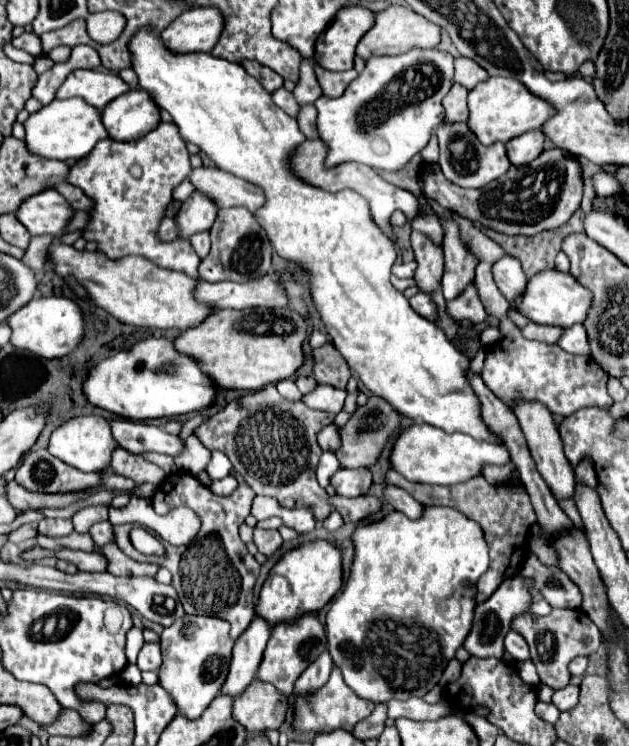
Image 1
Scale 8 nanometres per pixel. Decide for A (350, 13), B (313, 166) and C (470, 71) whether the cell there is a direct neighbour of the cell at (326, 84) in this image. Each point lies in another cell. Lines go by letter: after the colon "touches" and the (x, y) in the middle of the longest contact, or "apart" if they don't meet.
A: touches (332, 70)
B: apart
C: apart

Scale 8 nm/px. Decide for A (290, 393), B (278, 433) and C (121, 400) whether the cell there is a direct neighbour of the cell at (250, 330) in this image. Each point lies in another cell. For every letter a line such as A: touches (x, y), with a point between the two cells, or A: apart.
A: touches (284, 379)
B: touches (263, 387)
C: touches (196, 363)

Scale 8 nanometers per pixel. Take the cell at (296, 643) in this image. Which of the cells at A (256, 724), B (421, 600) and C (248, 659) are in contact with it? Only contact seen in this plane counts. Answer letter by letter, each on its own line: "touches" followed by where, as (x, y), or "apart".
A: touches (274, 687)
B: touches (326, 637)
C: touches (263, 653)

